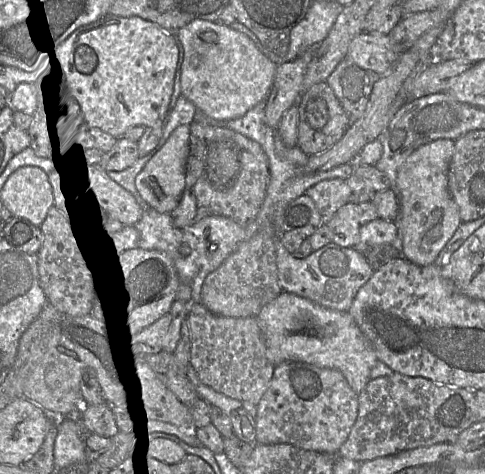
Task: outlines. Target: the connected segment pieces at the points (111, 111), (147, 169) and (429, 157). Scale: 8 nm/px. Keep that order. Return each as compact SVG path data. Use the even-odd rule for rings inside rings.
M104 15L77 28L56 52L56 65L64 74L84 122L116 137L133 126L151 127L166 123L179 62L176 35L139 16Z
M180 125L165 144L150 158L135 179L138 196L159 213L170 214L179 204L186 183L186 165L190 150L189 125Z
M445 138L420 146L400 167L396 183L389 188L395 193L399 204L394 223L398 233L400 217L403 256L419 266L433 265L461 224L459 209L448 188L448 169L454 149L454 141Z

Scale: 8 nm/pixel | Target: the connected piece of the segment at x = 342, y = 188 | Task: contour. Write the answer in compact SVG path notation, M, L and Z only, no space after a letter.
M343 178L326 179L306 190L315 203L323 220L330 219L342 206L348 203L350 189Z

